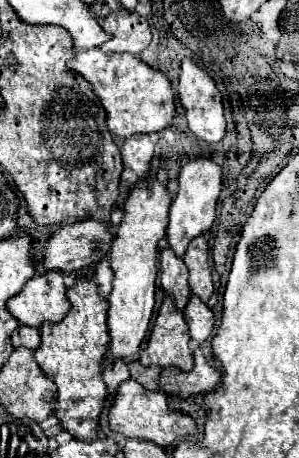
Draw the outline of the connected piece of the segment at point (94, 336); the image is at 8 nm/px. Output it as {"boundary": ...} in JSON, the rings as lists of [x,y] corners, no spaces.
{"boundary":[[[76,280],[76,284],[68,288],[66,296],[72,304],[70,312],[62,322],[46,322],[40,326],[42,344],[34,352],[34,358],[44,374],[58,386],[54,416],[60,420],[62,430],[72,434],[76,440],[90,442],[98,438],[98,418],[106,400],[110,398],[110,392],[102,380],[104,360],[110,344],[106,326],[108,302],[100,298],[98,286],[92,280]]]}

